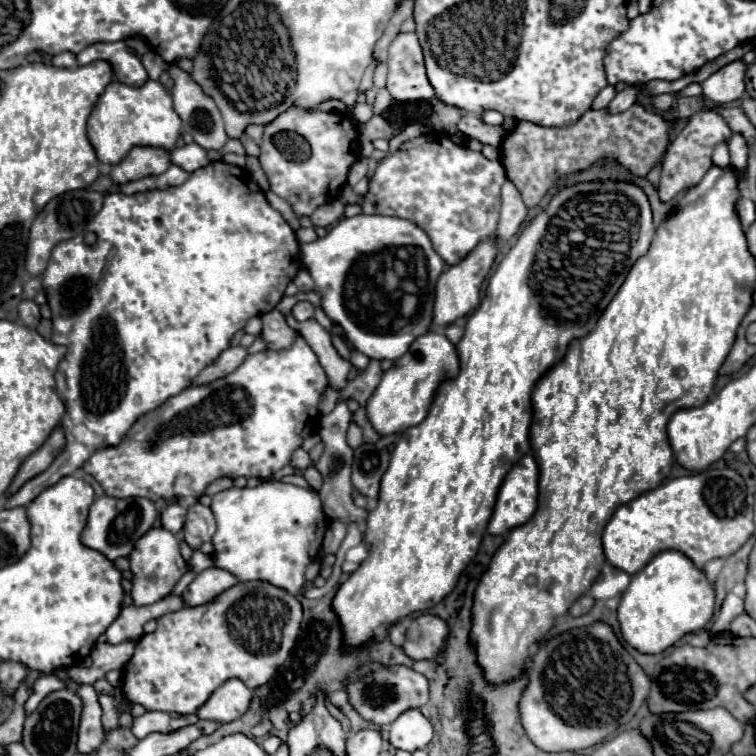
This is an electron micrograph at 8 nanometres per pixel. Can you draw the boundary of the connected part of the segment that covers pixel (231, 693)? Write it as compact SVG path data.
M232 678L210 694L210 698L198 708L196 716L206 720L216 720L222 724L232 722L248 710L250 700L252 700L250 688L244 682Z

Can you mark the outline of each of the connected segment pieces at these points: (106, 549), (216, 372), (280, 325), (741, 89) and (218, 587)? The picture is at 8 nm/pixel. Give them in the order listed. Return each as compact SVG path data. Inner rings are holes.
M102 496L96 498L92 508L90 508L90 516L88 516L88 524L82 532L82 544L100 552L102 556L106 556L108 560L116 560L120 556L128 556L134 548L134 542L152 528L154 520L156 520L158 512L154 508L154 504L150 500L144 498L128 498L128 500L116 500L110 496Z
M230 346L228 350L224 350L216 362L212 362L208 368L204 368L200 372L200 376L196 378L194 384L210 384L212 380L224 378L230 372L234 372L248 356L248 348L244 346Z
M278 308L266 312L262 316L262 338L266 340L268 348L272 350L282 350L282 348L290 348L294 344L294 340L298 338L298 330L290 328L282 316L282 312Z
M734 60L704 80L704 96L716 104L730 104L746 94L748 64Z
M208 568L196 576L196 580L188 586L188 590L184 592L182 598L188 602L188 606L208 604L218 594L232 588L234 584L238 584L238 580L230 572L226 572L222 568Z

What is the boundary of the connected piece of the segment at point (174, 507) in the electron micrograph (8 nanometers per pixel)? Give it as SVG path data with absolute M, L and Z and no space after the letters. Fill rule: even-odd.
M180 502L168 504L162 512L162 526L168 528L170 532L174 532L174 534L178 534L182 530L184 520L186 520L186 506L180 504Z

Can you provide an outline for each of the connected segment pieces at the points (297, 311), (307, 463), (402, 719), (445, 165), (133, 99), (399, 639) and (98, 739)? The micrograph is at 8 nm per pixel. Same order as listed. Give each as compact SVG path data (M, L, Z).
M298 302L298 304L292 308L292 316L294 316L298 322L310 320L310 318L314 318L314 306L312 306L310 302Z
M298 448L298 450L294 452L294 456L292 456L290 464L292 464L292 466L298 466L298 468L302 468L302 470L306 470L306 468L314 466L316 462L310 458L310 454L308 454L304 448Z
M412 708L412 712L404 712L404 716L398 716L390 724L390 744L398 750L416 752L426 748L430 740L432 740L432 724L416 708Z
M432 132L404 142L394 154L386 156L364 196L364 214L384 214L408 218L430 236L436 252L446 264L458 264L482 238L498 228L500 188L506 182L498 160L488 160L480 152L454 144L446 134Z
M112 80L105 88L106 94L98 98L94 112L90 112L90 120L87 120L87 138L100 162L114 166L124 160L132 146L160 146L166 150L172 150L176 146L182 120L172 108L170 92L160 82L146 80L144 86L134 88Z
M394 624L394 626L390 628L388 638L390 638L390 642L392 642L394 646L402 648L402 644L404 644L404 640L406 640L406 628L404 628L404 624Z
M80 686L78 696L84 698L84 712L80 720L78 732L78 752L92 754L100 748L106 738L106 730L102 726L102 708L96 698L96 690L92 686Z

